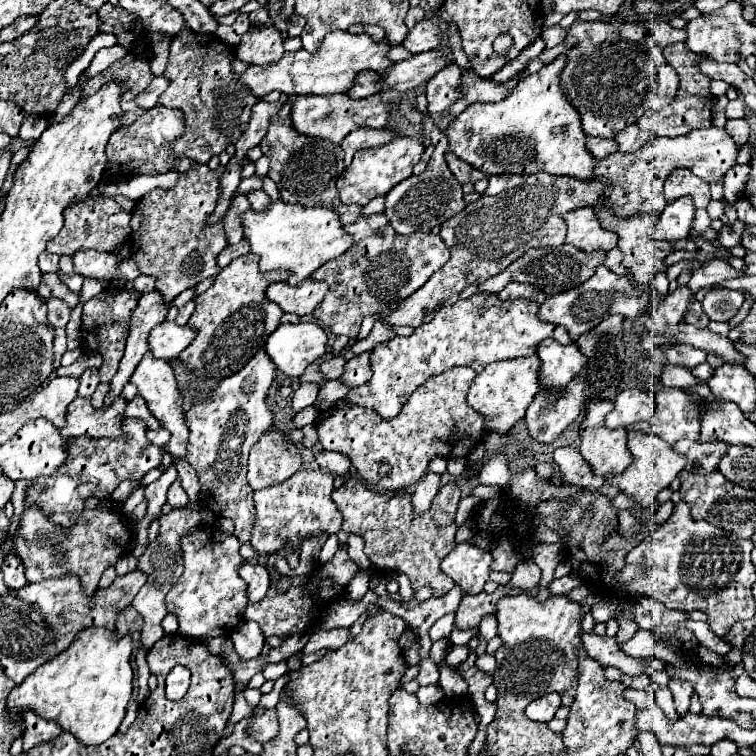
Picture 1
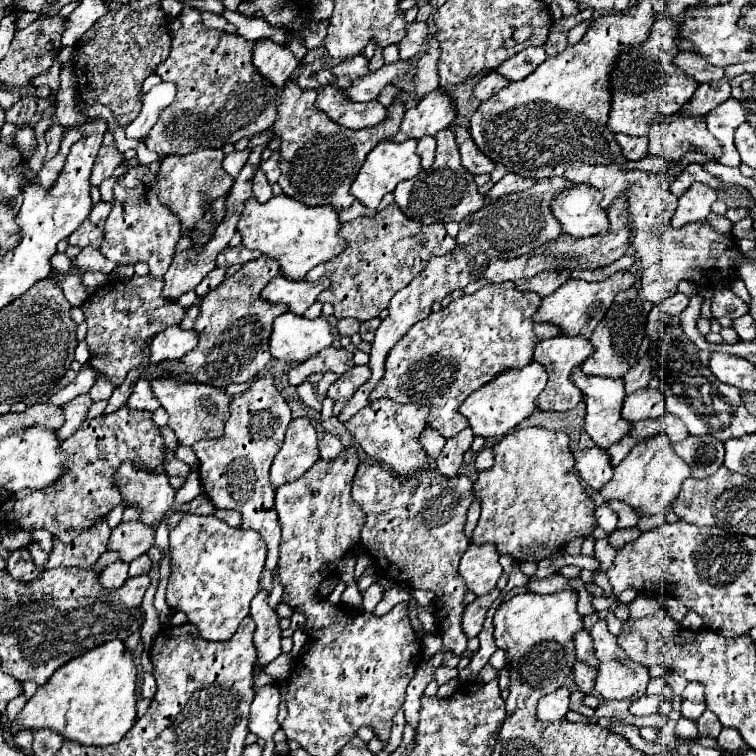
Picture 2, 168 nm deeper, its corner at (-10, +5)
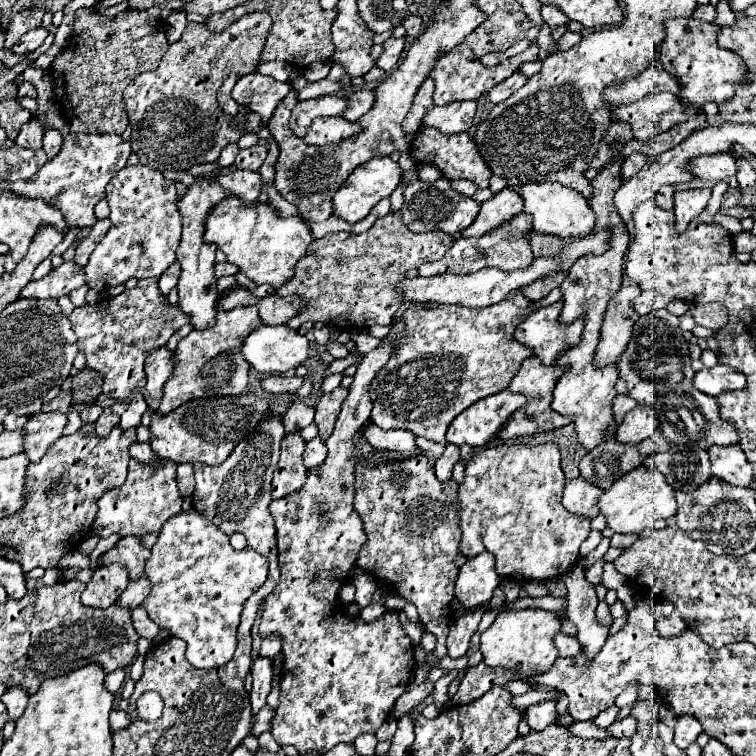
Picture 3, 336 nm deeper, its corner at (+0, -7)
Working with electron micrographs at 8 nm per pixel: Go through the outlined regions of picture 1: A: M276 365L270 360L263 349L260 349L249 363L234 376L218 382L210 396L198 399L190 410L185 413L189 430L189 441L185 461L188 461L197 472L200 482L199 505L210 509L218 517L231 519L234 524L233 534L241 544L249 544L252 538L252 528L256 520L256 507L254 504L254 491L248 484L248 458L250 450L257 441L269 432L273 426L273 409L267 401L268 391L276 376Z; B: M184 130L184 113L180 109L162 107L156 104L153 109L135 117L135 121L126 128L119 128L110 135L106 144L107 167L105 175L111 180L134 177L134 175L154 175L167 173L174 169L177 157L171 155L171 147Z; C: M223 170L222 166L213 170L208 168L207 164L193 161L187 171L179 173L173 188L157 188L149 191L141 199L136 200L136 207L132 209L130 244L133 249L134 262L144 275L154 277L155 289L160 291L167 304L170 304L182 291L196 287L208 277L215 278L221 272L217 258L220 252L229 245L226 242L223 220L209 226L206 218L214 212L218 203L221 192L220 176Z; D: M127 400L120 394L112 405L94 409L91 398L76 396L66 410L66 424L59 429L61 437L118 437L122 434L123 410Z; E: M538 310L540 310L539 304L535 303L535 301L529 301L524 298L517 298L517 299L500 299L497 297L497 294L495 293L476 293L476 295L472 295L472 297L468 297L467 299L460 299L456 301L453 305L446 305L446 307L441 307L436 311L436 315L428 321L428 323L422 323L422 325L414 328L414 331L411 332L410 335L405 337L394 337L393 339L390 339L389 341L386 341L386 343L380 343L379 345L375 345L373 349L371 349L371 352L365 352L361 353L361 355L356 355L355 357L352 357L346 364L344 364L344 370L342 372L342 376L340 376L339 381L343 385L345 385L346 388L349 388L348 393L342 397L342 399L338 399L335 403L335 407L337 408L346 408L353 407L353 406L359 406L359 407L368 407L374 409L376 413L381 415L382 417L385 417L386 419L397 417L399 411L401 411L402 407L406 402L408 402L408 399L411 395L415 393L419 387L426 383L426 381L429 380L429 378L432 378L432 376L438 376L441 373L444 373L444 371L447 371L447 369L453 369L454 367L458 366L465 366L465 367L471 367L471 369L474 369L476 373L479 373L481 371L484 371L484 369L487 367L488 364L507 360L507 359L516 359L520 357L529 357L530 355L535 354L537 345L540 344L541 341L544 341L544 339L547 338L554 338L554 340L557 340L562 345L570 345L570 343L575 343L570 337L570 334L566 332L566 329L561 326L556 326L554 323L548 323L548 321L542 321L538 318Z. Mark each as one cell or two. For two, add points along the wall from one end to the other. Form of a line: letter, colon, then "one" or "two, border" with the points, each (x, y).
A: one
B: one
C: one
D: one
E: two, border (370, 352), (370, 377), (359, 386), (349, 388)

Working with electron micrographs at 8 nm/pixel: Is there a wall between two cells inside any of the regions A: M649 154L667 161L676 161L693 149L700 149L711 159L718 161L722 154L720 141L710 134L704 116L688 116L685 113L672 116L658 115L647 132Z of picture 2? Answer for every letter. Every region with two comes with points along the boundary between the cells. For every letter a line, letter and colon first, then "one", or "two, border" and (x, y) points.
A: one

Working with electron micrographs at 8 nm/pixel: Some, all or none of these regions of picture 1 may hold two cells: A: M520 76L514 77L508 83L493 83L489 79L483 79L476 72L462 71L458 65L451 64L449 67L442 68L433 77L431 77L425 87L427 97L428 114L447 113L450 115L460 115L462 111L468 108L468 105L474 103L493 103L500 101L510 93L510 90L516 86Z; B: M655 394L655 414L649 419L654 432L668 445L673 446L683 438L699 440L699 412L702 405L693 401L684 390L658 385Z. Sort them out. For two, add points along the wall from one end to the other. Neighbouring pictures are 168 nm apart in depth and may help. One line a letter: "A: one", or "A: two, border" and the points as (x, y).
A: two, border (462, 71), (460, 76), (462, 80), (460, 84), (461, 96), (446, 112)
B: one

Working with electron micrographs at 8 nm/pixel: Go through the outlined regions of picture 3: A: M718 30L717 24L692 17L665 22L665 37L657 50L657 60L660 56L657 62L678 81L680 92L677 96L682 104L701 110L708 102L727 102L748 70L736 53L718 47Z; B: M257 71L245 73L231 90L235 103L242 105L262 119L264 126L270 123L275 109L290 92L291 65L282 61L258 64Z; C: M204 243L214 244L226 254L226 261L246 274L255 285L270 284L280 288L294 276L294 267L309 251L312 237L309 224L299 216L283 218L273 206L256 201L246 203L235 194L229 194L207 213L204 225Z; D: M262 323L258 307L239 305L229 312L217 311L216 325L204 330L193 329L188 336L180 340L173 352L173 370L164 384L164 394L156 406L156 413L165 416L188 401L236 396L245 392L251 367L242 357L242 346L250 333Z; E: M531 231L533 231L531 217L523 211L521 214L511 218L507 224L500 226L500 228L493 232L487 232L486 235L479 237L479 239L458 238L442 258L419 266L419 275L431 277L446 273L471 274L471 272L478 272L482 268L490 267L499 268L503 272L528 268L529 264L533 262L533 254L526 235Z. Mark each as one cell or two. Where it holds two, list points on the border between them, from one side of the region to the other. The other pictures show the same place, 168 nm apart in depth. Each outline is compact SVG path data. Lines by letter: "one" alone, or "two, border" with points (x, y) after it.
A: one
B: two, border (257, 71), (269, 74), (280, 81), (288, 81)
C: one
D: one
E: one

